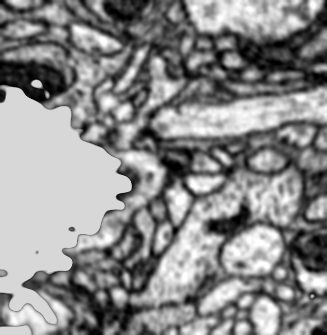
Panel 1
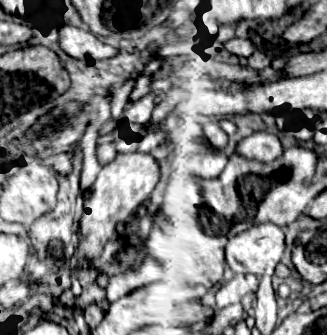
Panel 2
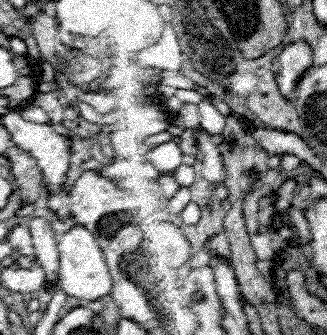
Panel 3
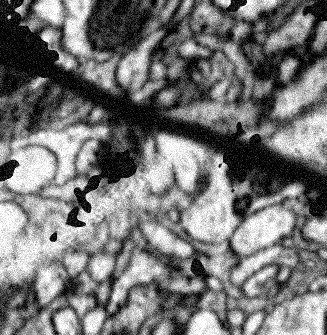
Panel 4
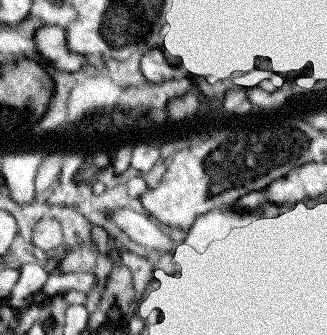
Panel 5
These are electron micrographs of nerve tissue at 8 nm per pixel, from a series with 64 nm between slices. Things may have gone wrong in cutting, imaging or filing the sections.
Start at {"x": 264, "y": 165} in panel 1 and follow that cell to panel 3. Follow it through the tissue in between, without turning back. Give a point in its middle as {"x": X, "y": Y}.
{"x": 175, "y": 247}

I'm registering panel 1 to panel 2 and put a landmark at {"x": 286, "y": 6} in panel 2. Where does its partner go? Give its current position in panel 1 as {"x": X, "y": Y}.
{"x": 288, "y": 24}

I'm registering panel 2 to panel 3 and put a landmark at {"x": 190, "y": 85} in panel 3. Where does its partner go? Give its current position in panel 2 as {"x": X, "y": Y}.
{"x": 102, "y": 133}

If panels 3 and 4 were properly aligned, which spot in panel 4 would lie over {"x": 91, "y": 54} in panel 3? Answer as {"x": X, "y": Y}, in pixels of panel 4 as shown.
{"x": 45, "y": 224}

